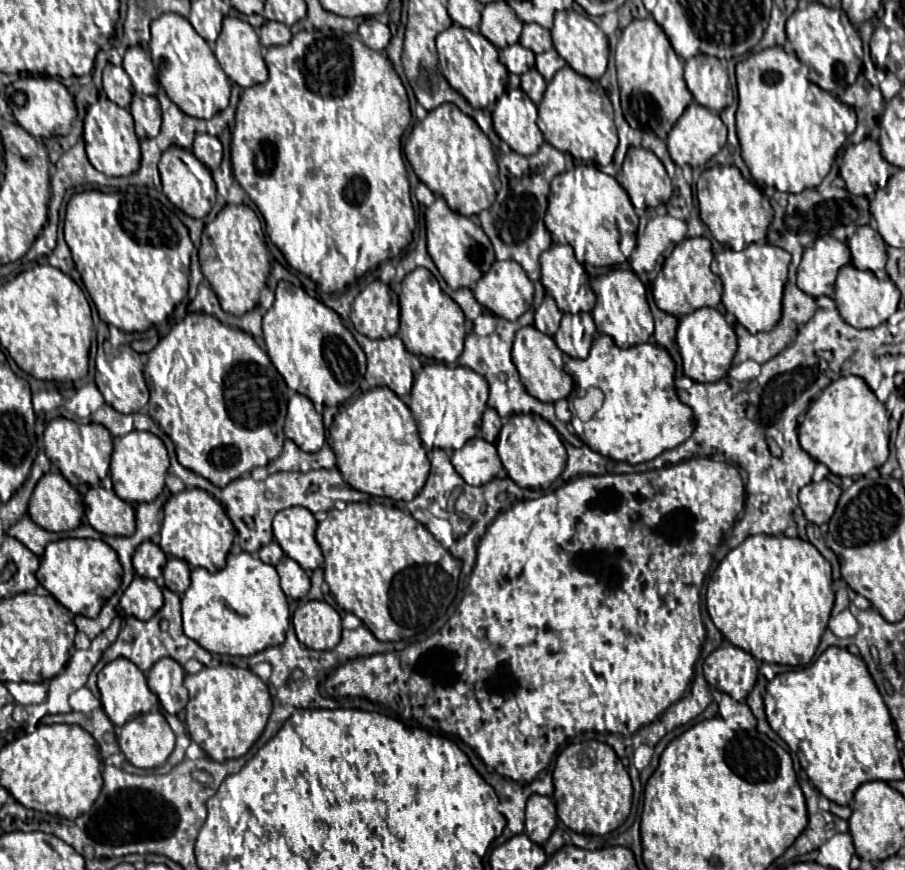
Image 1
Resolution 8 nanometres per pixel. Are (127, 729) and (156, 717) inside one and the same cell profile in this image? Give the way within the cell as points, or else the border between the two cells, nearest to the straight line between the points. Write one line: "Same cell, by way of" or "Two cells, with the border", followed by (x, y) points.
Same cell, by way of (156, 730)

